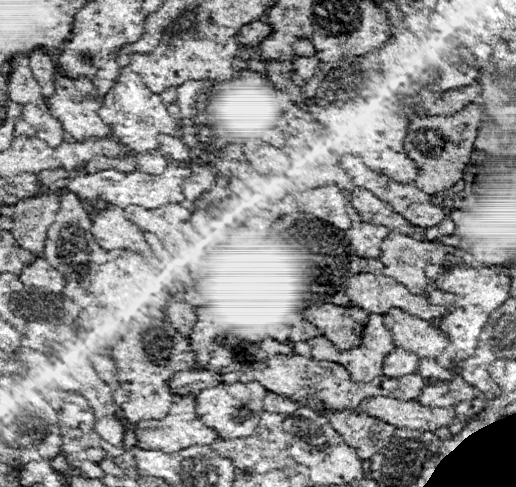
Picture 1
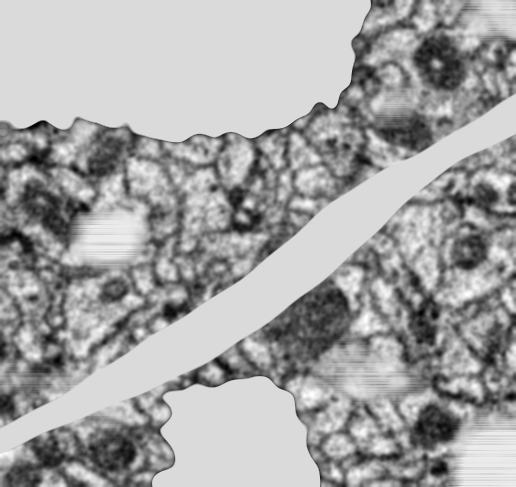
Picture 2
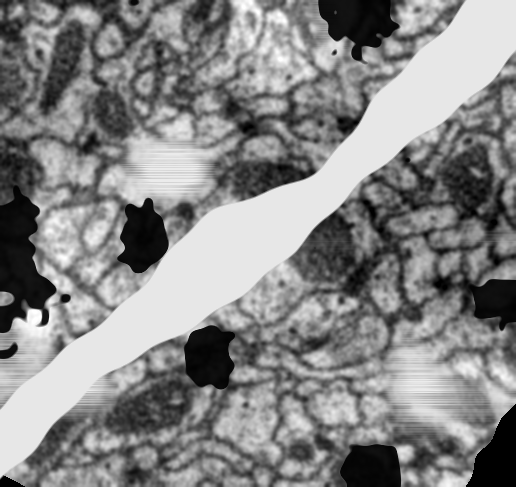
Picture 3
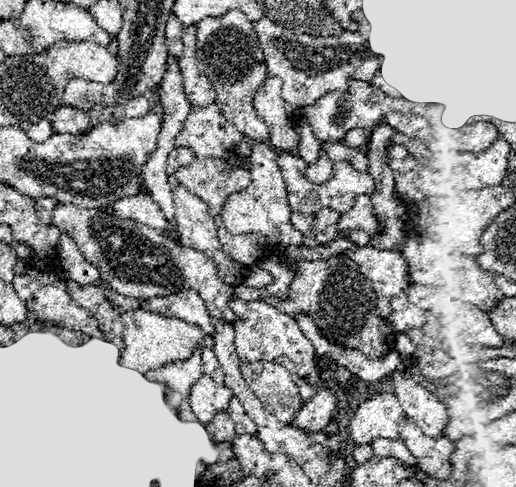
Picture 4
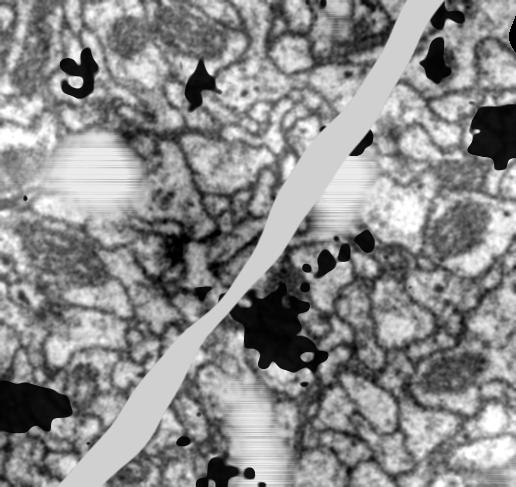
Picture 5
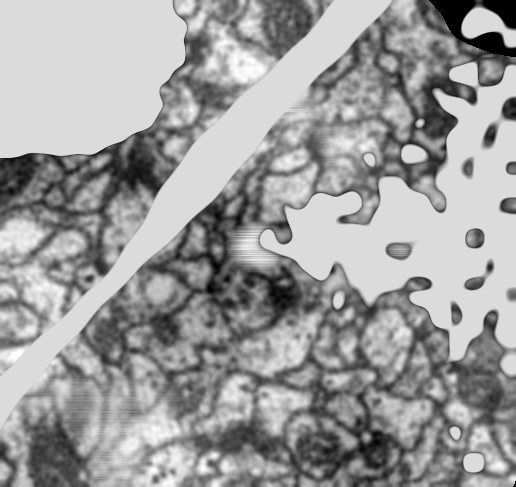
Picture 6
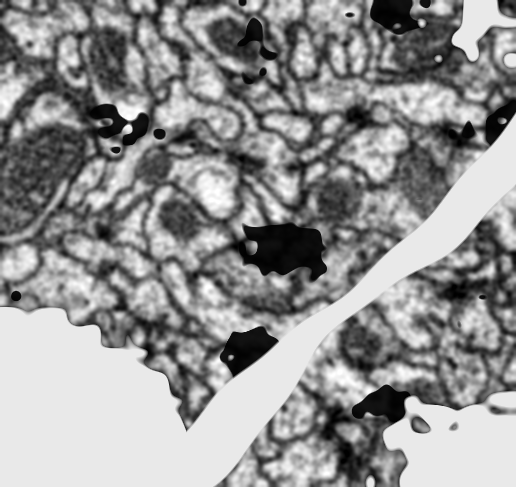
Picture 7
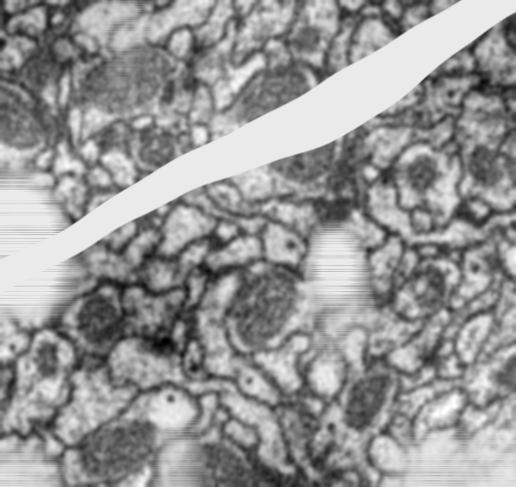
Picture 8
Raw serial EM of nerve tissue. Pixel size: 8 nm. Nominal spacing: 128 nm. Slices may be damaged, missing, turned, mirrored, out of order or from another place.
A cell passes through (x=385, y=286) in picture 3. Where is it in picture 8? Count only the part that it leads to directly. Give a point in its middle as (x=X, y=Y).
(x=428, y=177)

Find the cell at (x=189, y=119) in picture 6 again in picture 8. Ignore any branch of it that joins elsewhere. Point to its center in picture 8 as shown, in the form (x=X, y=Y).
(x=126, y=172)

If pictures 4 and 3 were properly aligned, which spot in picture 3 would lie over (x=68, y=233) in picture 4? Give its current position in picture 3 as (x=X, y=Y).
(x=117, y=444)

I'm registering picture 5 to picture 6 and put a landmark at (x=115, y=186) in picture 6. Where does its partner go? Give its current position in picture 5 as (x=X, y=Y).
(x=225, y=137)

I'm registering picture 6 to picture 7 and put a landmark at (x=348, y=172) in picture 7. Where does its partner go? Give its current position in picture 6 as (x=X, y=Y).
(x=158, y=144)

